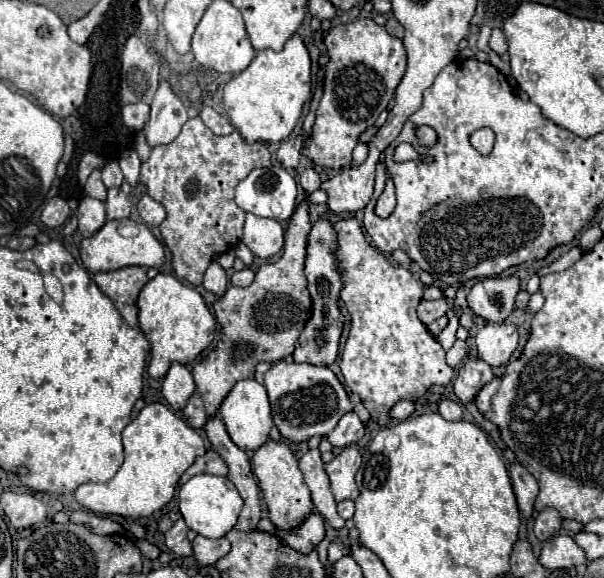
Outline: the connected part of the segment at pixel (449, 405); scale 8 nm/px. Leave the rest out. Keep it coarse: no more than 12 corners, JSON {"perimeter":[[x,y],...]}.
{"perimeter":[[450,399],[440,401],[440,415],[446,421],[462,419],[462,405]]}

